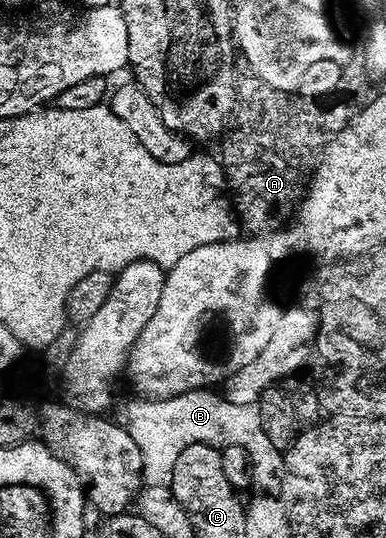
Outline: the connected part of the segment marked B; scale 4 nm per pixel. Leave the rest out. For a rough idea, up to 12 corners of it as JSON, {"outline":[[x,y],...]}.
{"outline":[[212,388],[136,400],[126,428],[144,482],[171,479],[178,444],[246,448],[255,489],[276,492],[284,456],[259,405]]}

